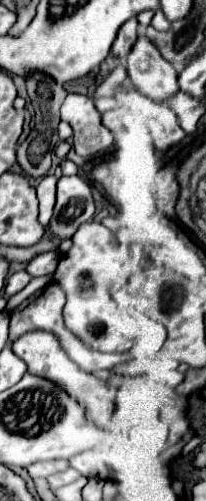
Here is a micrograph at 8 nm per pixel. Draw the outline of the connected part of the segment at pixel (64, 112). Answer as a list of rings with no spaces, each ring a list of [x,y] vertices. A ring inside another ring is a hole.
[[[69,93],[61,106],[60,118],[73,127],[73,149],[79,157],[91,159],[113,147],[113,133],[101,125],[101,115],[93,99]]]

